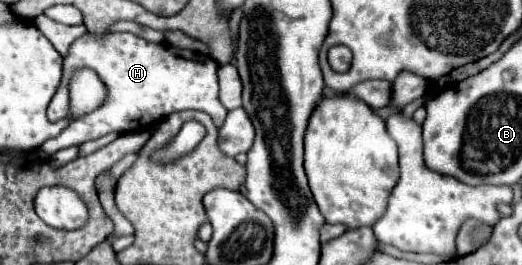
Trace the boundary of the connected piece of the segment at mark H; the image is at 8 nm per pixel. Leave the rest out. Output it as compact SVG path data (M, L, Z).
M86 33L70 45L68 55L64 57L62 81L48 105L50 121L64 119L64 109L68 109L66 85L70 73L76 67L94 69L108 87L108 99L98 111L72 121L58 137L48 139L40 147L48 155L54 155L56 151L72 145L94 141L108 133L150 131L156 125L156 121L162 121L168 115L184 109L198 109L208 113L214 119L216 127L222 127L226 119L226 109L218 99L218 75L216 75L218 63L208 55L174 49L166 43L150 43L132 33L104 33L104 35Z

